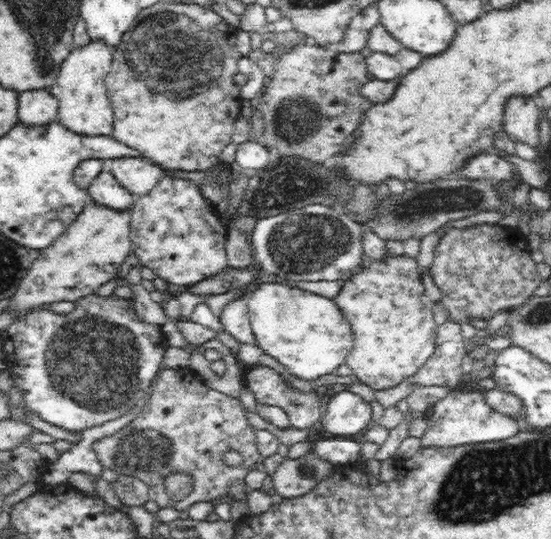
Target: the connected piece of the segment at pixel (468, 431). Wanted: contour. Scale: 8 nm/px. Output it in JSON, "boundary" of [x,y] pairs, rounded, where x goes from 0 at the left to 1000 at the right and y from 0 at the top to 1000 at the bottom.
{"boundary":[[[875,724],[866,725],[817,725],[806,738],[786,750],[775,764],[777,794],[762,809],[764,827],[770,829],[826,829],[840,824],[875,824],[906,820],[936,809],[946,794],[935,779],[900,764],[877,740]]]}

